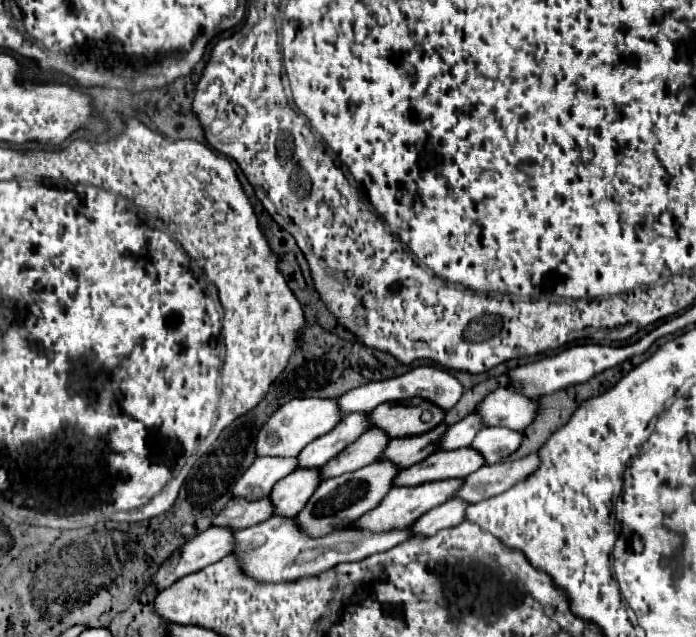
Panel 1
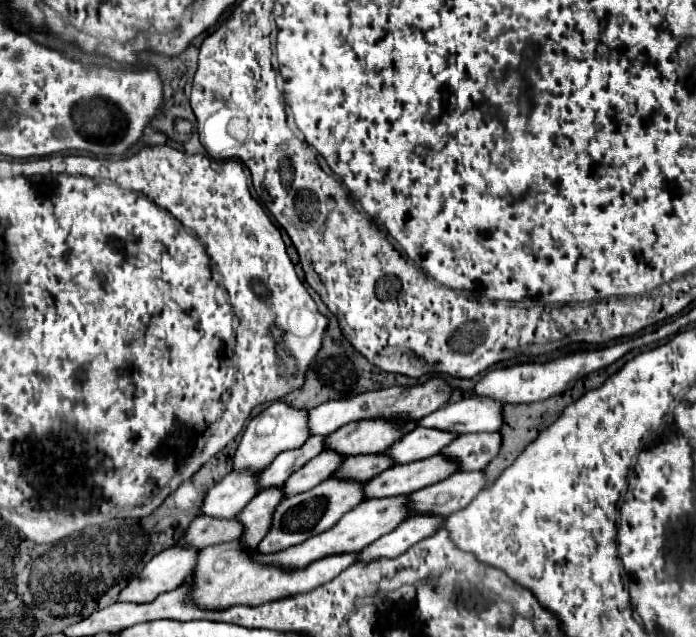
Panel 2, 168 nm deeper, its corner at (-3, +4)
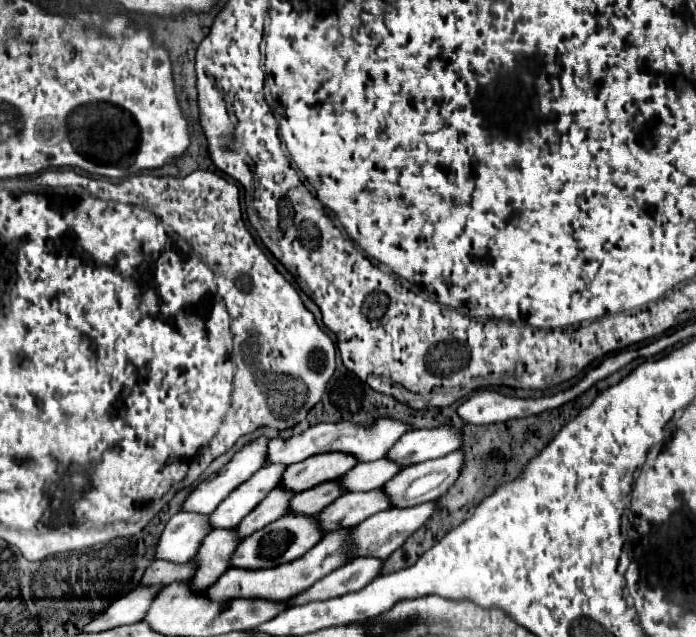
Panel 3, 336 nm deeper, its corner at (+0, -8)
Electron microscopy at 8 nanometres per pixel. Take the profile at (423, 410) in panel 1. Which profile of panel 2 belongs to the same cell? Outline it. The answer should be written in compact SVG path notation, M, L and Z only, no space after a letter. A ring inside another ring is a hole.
M361 420L359 424L347 424L325 438L325 450L337 452L343 458L359 454L383 454L403 432L391 428L393 422L385 420Z

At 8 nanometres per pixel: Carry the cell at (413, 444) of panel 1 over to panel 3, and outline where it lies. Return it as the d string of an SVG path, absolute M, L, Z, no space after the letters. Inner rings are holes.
M338 480L324 482L316 488L310 488L308 492L298 492L290 502L290 510L302 512L302 514L320 514L328 504L332 504L342 494L344 492L338 486Z

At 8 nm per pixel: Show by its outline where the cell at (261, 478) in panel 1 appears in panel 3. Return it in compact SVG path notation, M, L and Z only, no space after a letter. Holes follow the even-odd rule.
M178 512L172 516L158 540L156 558L186 562L200 548L200 540L214 528L208 528L208 516L196 516L192 512Z

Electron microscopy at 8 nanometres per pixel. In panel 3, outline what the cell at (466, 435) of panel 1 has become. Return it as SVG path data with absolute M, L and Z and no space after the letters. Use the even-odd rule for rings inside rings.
M380 458L380 460L372 462L372 464L358 464L350 472L346 472L338 482L342 484L342 488L346 492L348 490L350 492L366 492L366 490L382 488L382 484L392 480L392 476L396 476L404 468L406 466L396 464L394 460Z

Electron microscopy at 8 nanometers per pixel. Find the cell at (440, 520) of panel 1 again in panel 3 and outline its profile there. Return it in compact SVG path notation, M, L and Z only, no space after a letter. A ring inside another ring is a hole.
M374 556L354 558L350 564L340 566L338 570L324 576L308 590L294 596L290 600L290 604L298 606L298 604L306 604L310 600L328 600L334 596L342 596L342 594L360 590L360 588L364 588L364 584L368 584L368 580L372 580L380 574L382 566L384 566L384 560L374 558Z

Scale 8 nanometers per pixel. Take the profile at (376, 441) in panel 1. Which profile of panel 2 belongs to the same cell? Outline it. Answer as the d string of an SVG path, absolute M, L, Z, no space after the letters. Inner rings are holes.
M321 452L319 456L311 458L305 466L301 466L297 472L293 472L285 484L281 486L283 496L295 496L301 492L307 492L327 480L343 462L343 456L335 456L335 452Z

